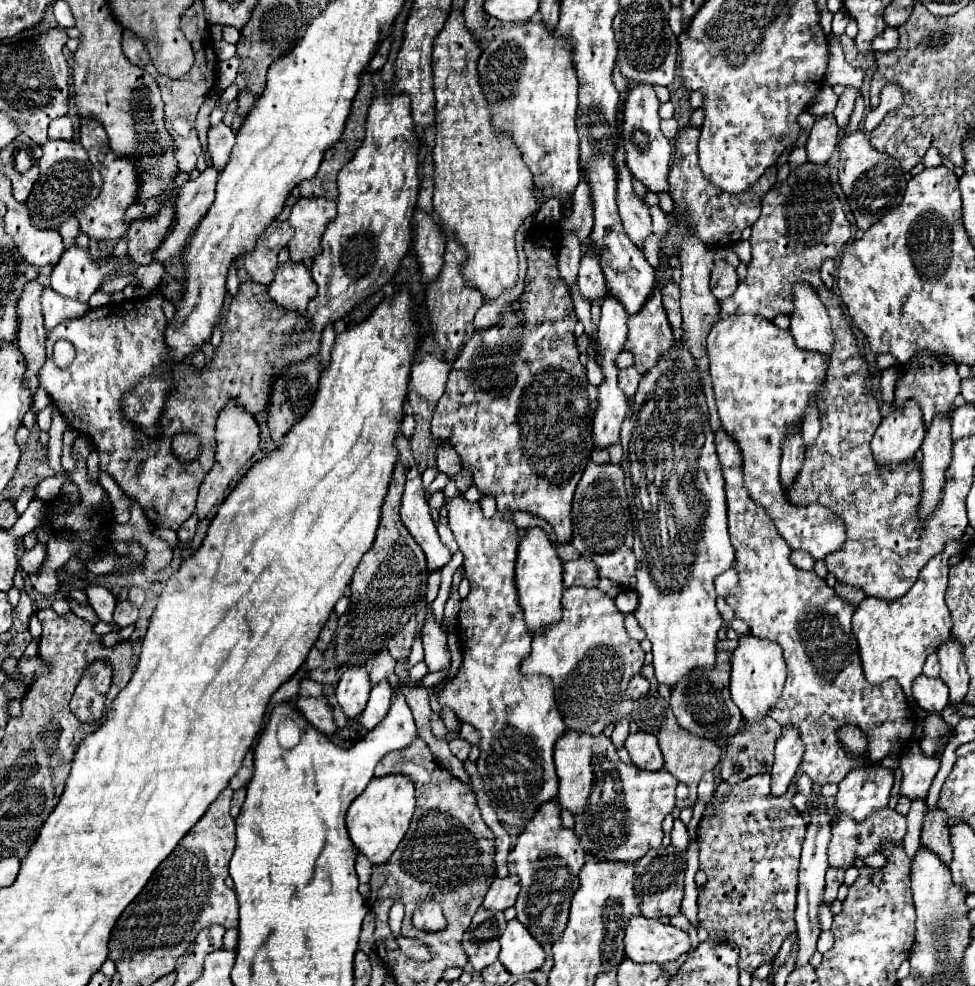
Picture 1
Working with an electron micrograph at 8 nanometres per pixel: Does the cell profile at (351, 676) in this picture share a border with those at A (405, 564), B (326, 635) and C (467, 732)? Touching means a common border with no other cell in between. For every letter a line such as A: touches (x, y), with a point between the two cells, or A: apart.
A: touches (358, 664)
B: apart
C: apart

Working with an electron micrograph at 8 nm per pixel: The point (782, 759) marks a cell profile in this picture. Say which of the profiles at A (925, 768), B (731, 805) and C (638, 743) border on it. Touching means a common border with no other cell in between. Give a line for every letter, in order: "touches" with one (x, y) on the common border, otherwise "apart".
A: apart
B: touches (780, 794)
C: apart

